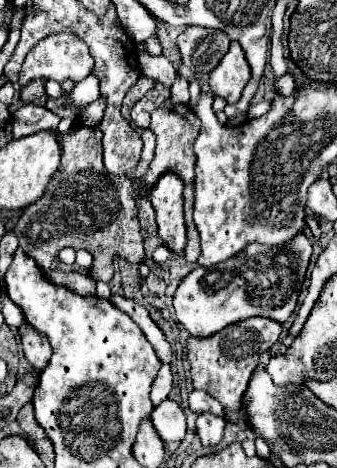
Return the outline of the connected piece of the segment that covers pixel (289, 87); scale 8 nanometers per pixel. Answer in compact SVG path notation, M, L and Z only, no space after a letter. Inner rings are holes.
M283 75L281 79L277 79L275 81L275 87L277 87L277 91L281 91L287 97L297 91L297 83L295 83L295 79L291 75Z

